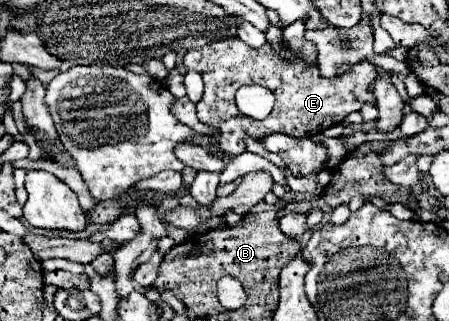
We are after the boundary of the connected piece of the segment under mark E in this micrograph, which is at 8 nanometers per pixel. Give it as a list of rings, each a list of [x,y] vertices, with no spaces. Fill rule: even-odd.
[[[233,38],[189,50],[183,58],[183,64],[187,70],[195,70],[203,76],[205,92],[197,102],[197,118],[203,124],[221,130],[219,148],[229,156],[245,152],[243,134],[249,134],[257,140],[271,132],[281,132],[295,138],[315,136],[329,126],[341,124],[363,104],[375,104],[375,96],[369,92],[369,84],[375,78],[375,66],[371,62],[359,62],[337,78],[323,78],[317,66],[303,66],[297,58],[291,58],[291,62],[285,64],[281,56],[273,54],[269,44],[259,50],[251,50],[241,40]],[[245,84],[259,84],[275,94],[275,108],[265,120],[256,121],[247,116],[237,116],[239,110],[235,108],[235,92]]]

